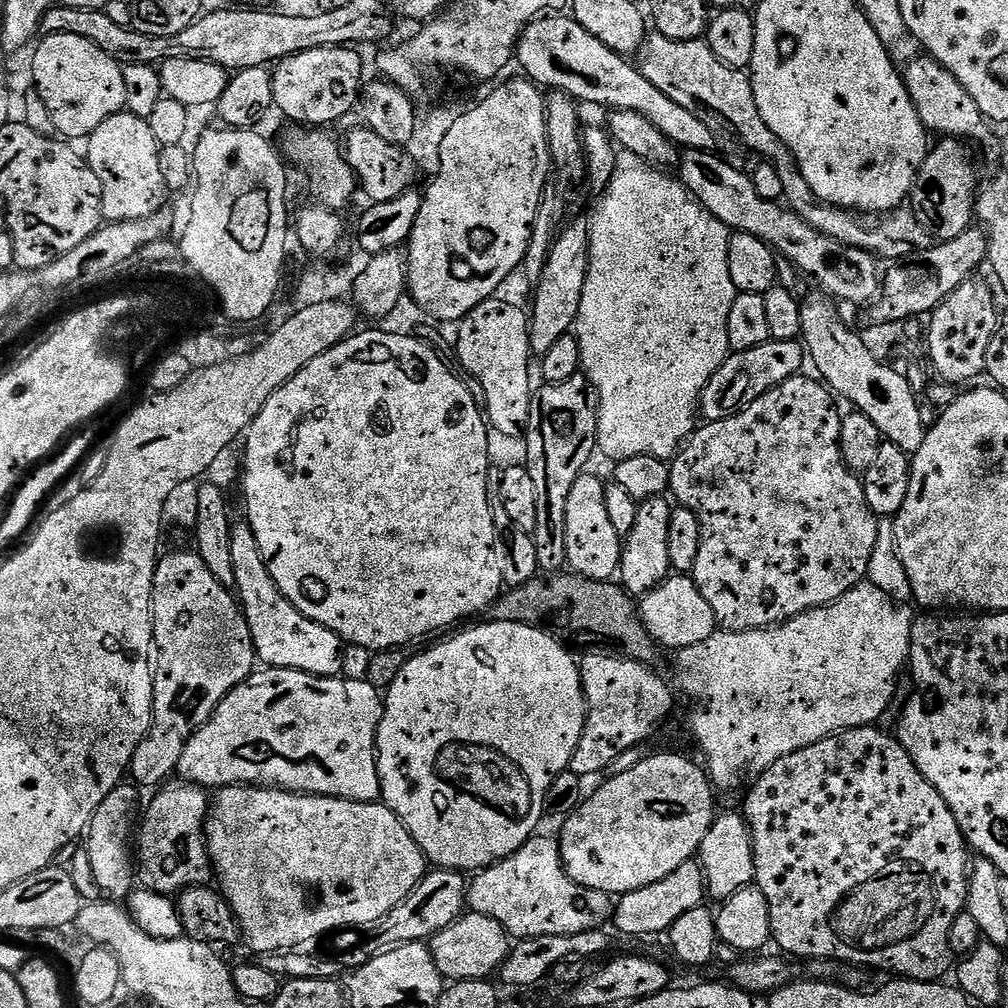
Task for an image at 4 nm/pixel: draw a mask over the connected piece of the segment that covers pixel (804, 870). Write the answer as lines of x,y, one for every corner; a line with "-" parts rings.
869,726
835,732
833,736
822,738
822,742
814,742
814,746
806,746
794,754
786,754
786,758
778,758
774,766
755,777
751,785
753,788
747,789
742,805
742,815
752,831
756,871
754,883
760,887
762,894
766,894
766,906
770,906
771,943
777,944
781,953
792,958
804,956
808,960
834,960
855,964
868,970
881,968
882,971
892,972
888,974
895,974
905,980
940,982
954,968
954,957
948,941
950,926
954,926
954,918
958,918
958,914
965,912
968,907
970,845
965,840
964,831
958,826
950,806
946,806
942,794
938,794
938,790
934,790
930,782
926,782
926,778
918,770
910,754
906,754
899,739
895,735
887,736
878,729
879,727

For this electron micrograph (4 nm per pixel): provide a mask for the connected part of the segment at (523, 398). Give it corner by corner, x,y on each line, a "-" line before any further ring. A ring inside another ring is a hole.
493,298
483,300
470,314
466,314
459,321
456,332
456,356
460,364
476,379
475,387
484,391
482,396
482,408
486,413
487,423
493,433
501,432
504,436
523,437
528,430
528,419
530,418
530,406
532,405
532,372
528,369
528,363
534,360
532,354
532,333
530,331
530,316
527,311
523,312
516,304
508,300

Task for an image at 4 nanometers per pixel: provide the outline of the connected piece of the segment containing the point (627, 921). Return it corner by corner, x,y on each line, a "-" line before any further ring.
695,859
682,862
674,874
666,874
658,882
650,882
650,886
642,886
642,890
630,890
623,893
615,901
611,923
624,936
656,936
667,934
670,926
687,914
689,910
701,907
706,900
704,887
704,871

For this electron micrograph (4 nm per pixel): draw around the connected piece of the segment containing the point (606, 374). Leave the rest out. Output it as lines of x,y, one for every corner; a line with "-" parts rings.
621,151
619,155
617,155
614,172
610,178
610,182
603,189
603,192
604,197
601,198
600,205
596,208
596,213
590,216
590,223
588,225
588,273
586,274
586,286
582,286
582,306
578,306
578,318
574,325
574,335
580,347
580,366
583,375
587,376
590,383
594,386
596,399
598,401
596,447
599,455
609,456
612,462
619,462
626,458
642,458
643,456
671,461
676,453
680,451
688,437
691,436
698,427
698,409
700,407
700,399
702,398
702,390
706,390
706,382
710,382
710,378
714,378
714,374
718,374
718,370
726,362
728,355
730,355
728,339
726,338
726,321
730,318
730,306
734,306
734,298
737,293
734,281
730,278
730,262
728,261
728,237
730,230
722,222
718,222
718,218
714,218
714,214
710,214
710,210
706,210
703,204
692,199
692,195
688,193
688,189
680,183
675,175
655,168
654,165
648,164
642,158
638,158
638,154

